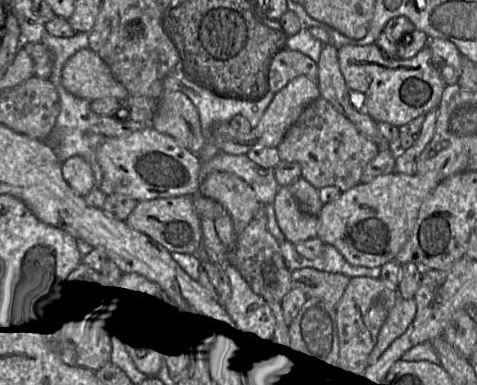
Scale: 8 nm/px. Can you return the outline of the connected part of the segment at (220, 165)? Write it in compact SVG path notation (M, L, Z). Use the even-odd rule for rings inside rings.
M219 151L210 160L201 161L200 170L199 170L199 192L200 192L200 185L207 177L207 175L215 171L229 172L229 173L235 174L236 176L244 180L246 183L248 183L251 186L251 188L254 190L257 196L257 199L259 200L261 205L264 205L262 206L262 208L266 216L266 224L267 224L267 229L269 233L278 242L285 241L284 234L282 233L282 231L278 226L276 216L275 216L275 211L272 206L276 193L280 187L278 182L275 179L273 170L266 169L259 166L258 164L250 160L248 156L245 154L234 155L234 154L228 154L228 153Z

